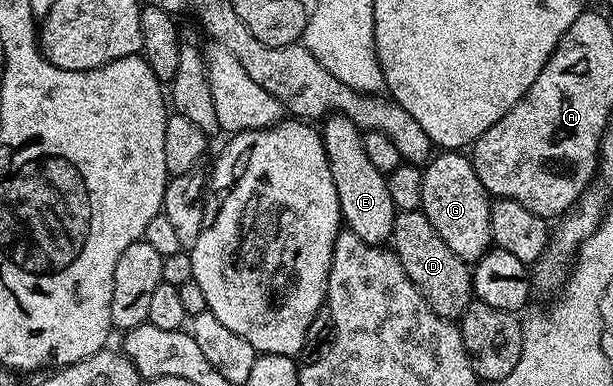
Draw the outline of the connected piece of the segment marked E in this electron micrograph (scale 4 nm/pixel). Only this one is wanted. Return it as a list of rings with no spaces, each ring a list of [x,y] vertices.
[[[332,114],[322,123],[321,133],[329,172],[333,172],[333,185],[337,187],[342,225],[361,236],[365,244],[381,246],[390,243],[397,211],[389,196],[386,177],[377,172],[377,167],[369,161],[369,155],[365,152],[364,131],[343,114]]]

